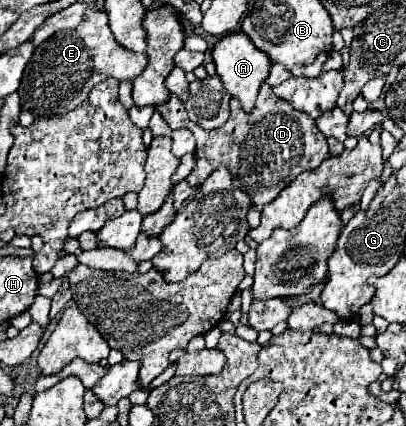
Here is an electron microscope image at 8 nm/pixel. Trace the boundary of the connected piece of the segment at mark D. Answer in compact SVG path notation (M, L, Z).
M266 83L262 85L256 107L250 113L242 111L238 99L230 101L230 111L232 115L226 125L214 131L204 131L190 121L188 129L196 137L196 165L188 177L190 185L204 183L204 179L222 165L238 165L238 177L248 171L248 195L252 197L252 205L262 209L274 201L278 193L300 173L306 169L316 169L328 157L326 137L322 137L322 133L314 127L314 119L276 97L272 87Z

